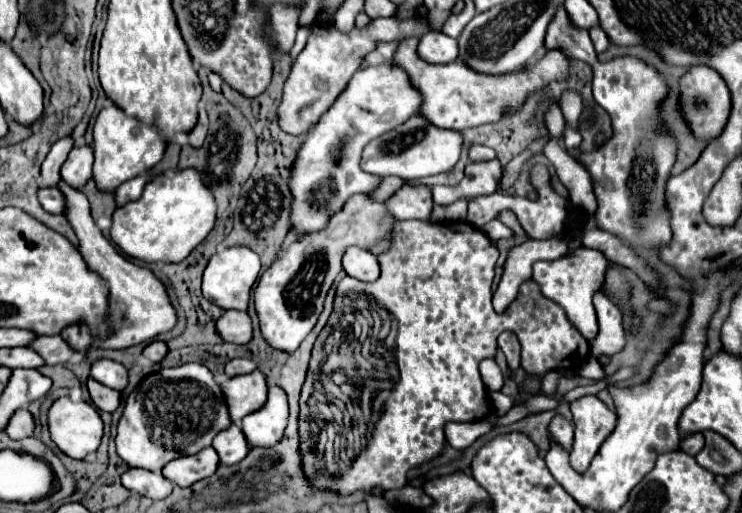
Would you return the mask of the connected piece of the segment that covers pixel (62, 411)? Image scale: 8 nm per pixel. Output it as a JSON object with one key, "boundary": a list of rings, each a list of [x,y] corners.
{"boundary":[[[68,396],[64,398],[58,398],[50,412],[48,412],[48,424],[50,424],[50,434],[52,434],[52,440],[56,442],[56,446],[66,452],[68,456],[72,458],[84,458],[88,452],[94,452],[98,450],[100,446],[100,440],[104,436],[104,422],[98,414],[98,410],[88,404],[88,402],[72,402]]]}

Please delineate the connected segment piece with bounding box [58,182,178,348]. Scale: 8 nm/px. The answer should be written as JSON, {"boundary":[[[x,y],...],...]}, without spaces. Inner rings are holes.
{"boundary":[[[64,182],[58,184],[58,188],[68,196],[68,220],[72,224],[72,228],[76,230],[78,238],[80,238],[80,252],[84,252],[84,258],[88,260],[88,266],[96,272],[100,272],[100,276],[104,276],[104,280],[108,280],[112,298],[114,298],[114,306],[112,306],[112,316],[110,320],[116,324],[116,332],[112,338],[108,340],[94,340],[94,346],[102,346],[102,348],[130,348],[142,342],[150,342],[160,334],[172,332],[176,322],[178,322],[178,314],[170,302],[170,296],[166,292],[164,282],[160,282],[152,270],[148,270],[146,266],[138,266],[134,262],[130,262],[124,254],[120,254],[114,244],[110,240],[106,240],[102,236],[102,232],[98,230],[98,226],[94,224],[92,216],[90,216],[90,208],[88,208],[88,200],[86,196],[76,190],[76,188],[68,188]]]}

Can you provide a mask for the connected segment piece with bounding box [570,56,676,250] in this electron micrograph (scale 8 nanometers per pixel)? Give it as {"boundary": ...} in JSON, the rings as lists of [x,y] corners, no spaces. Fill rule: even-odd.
{"boundary":[[[624,56],[614,58],[610,62],[596,62],[594,64],[594,100],[612,116],[614,126],[614,138],[600,146],[598,150],[590,154],[570,152],[576,156],[576,160],[582,160],[582,164],[588,168],[592,180],[594,180],[594,192],[598,198],[598,210],[596,220],[602,230],[608,230],[612,234],[618,234],[628,246],[640,244],[644,248],[654,250],[656,246],[668,244],[672,238],[670,226],[668,226],[668,212],[664,208],[664,184],[670,176],[672,164],[676,160],[676,140],[660,130],[658,126],[658,100],[662,100],[666,94],[666,84],[662,76],[644,62]]]}

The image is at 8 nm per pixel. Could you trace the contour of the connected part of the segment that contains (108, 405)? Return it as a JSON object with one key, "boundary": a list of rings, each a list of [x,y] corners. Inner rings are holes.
{"boundary":[[[94,378],[88,380],[88,390],[92,396],[92,402],[102,412],[114,412],[120,406],[120,392],[114,388],[108,388],[104,384],[98,384]]]}

